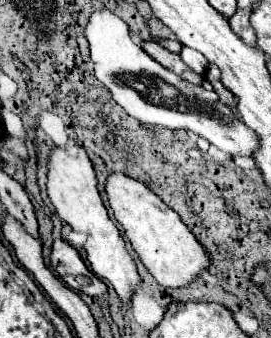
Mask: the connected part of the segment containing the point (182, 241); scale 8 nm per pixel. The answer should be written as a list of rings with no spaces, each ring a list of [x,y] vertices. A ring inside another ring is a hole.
[[[113,173],[107,179],[105,191],[109,197],[109,205],[113,209],[113,217],[121,223],[141,263],[157,279],[159,285],[167,289],[185,287],[193,283],[199,277],[199,273],[211,265],[211,257],[205,253],[203,245],[197,241],[191,229],[143,183],[123,173]]]

